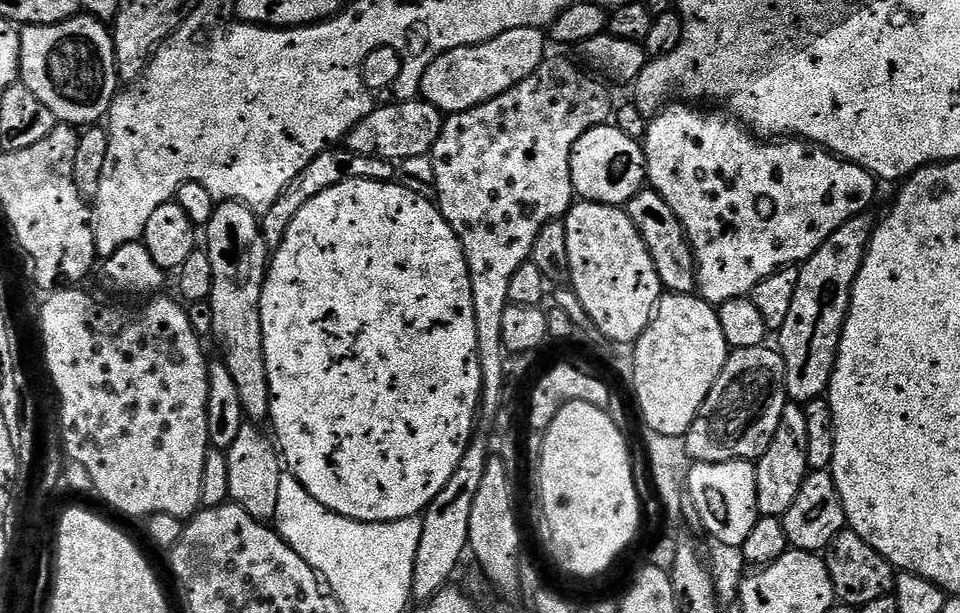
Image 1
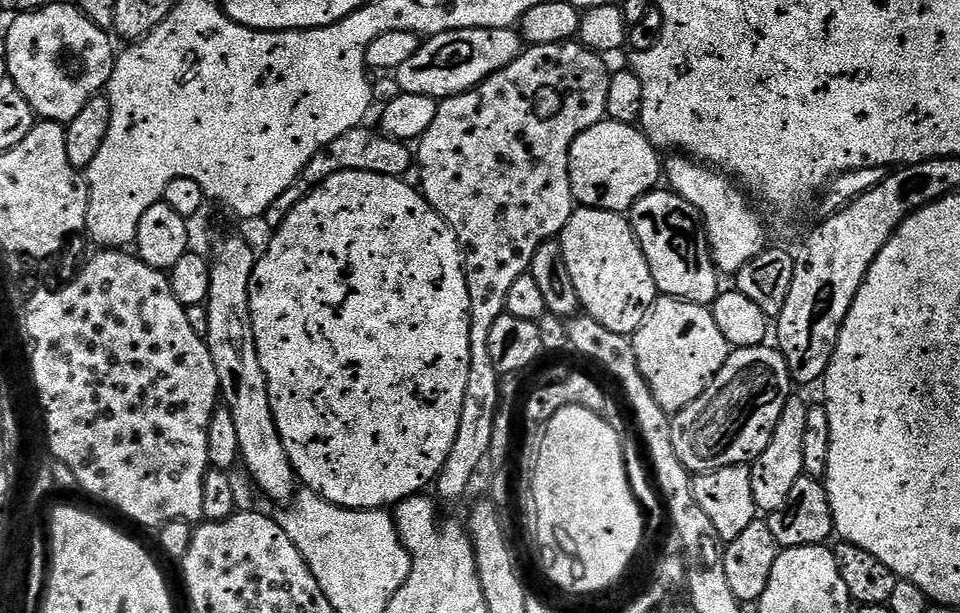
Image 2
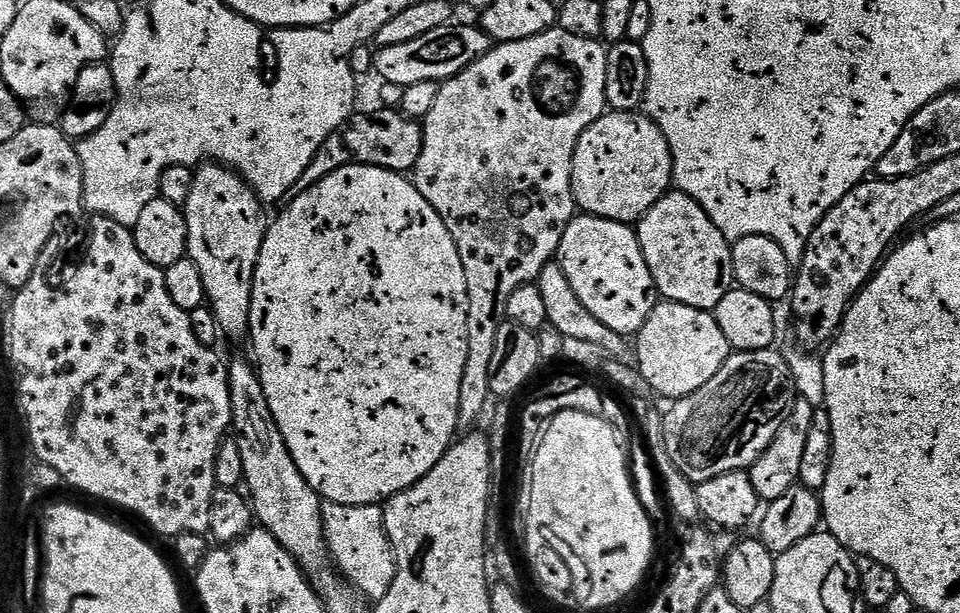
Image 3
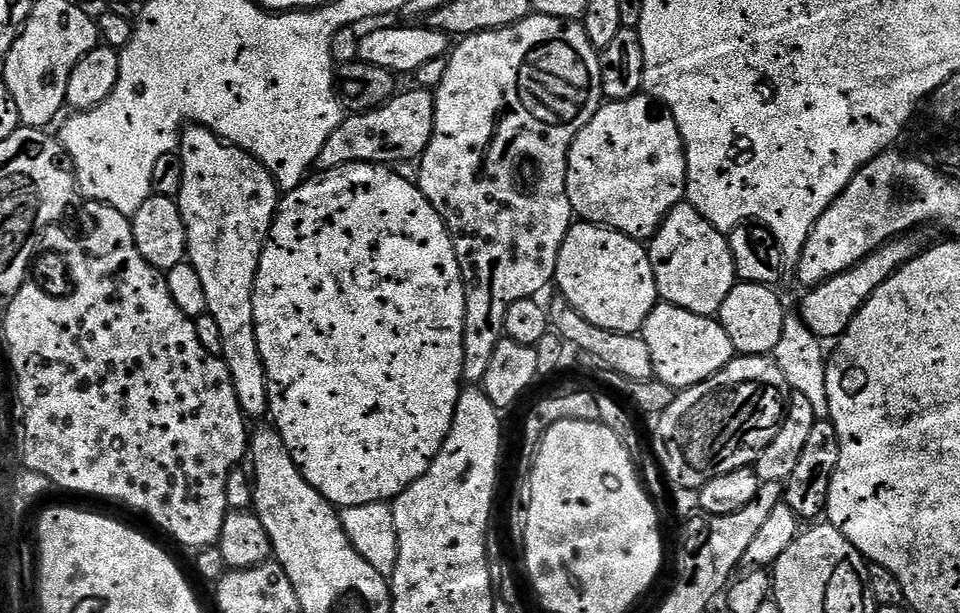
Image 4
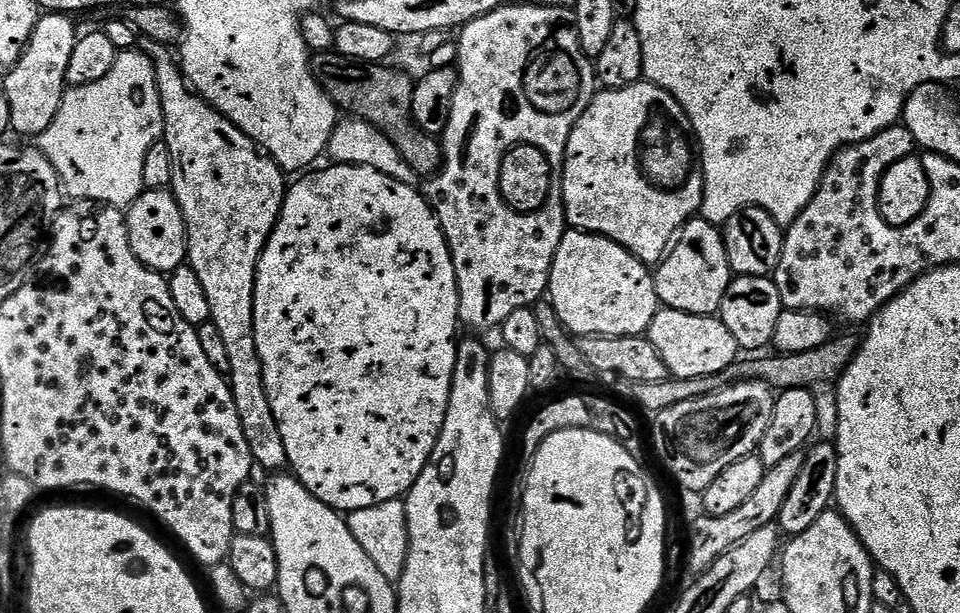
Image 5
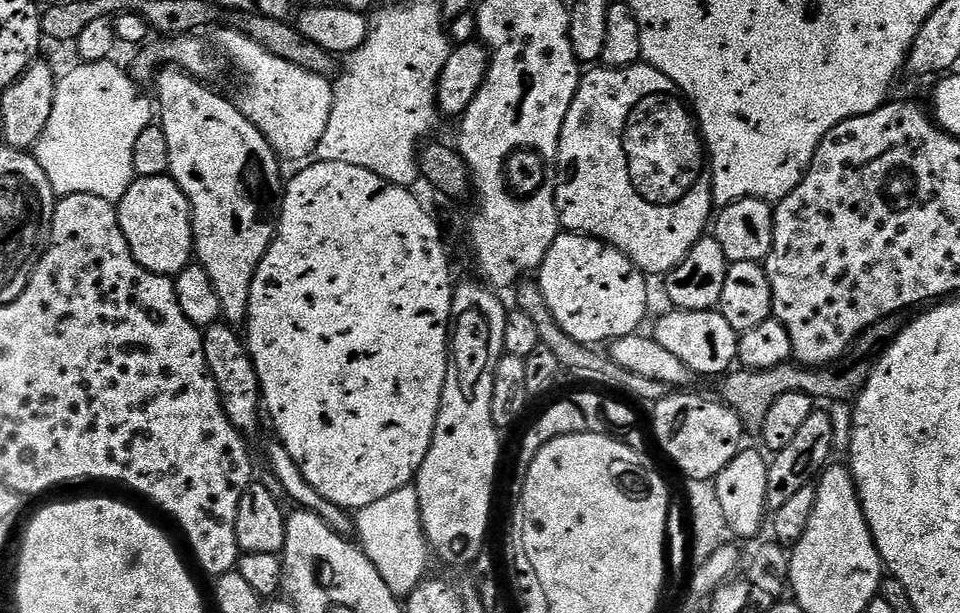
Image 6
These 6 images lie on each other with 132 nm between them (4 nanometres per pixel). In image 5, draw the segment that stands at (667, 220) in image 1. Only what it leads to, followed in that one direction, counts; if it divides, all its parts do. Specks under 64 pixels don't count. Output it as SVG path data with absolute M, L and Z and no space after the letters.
M703 218L689 220L655 269L654 279L656 297L663 307L682 310L686 314L716 316L722 306L722 298L734 279L721 229Z

